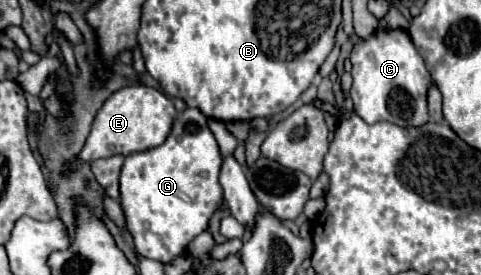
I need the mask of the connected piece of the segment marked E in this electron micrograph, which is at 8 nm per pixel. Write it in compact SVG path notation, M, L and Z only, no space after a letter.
M127 86L117 90L97 112L93 120L91 134L85 140L83 150L79 152L79 162L93 162L99 158L109 158L115 154L131 154L145 152L149 148L161 146L171 132L171 124L175 118L173 102L155 88L149 86Z

